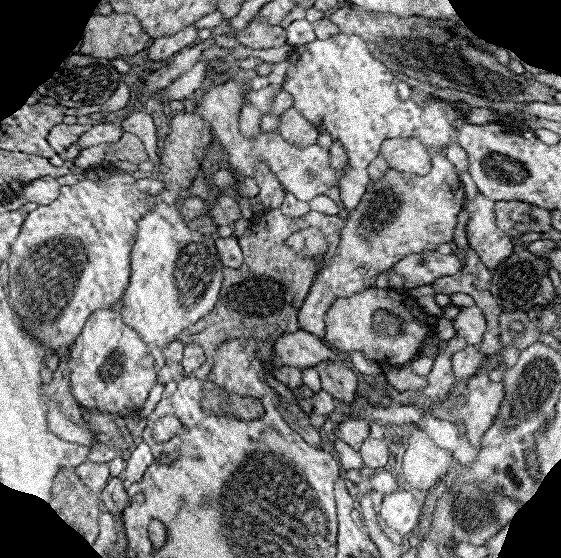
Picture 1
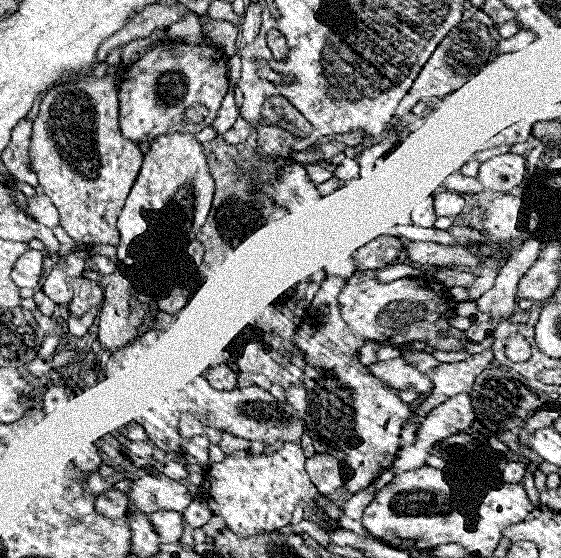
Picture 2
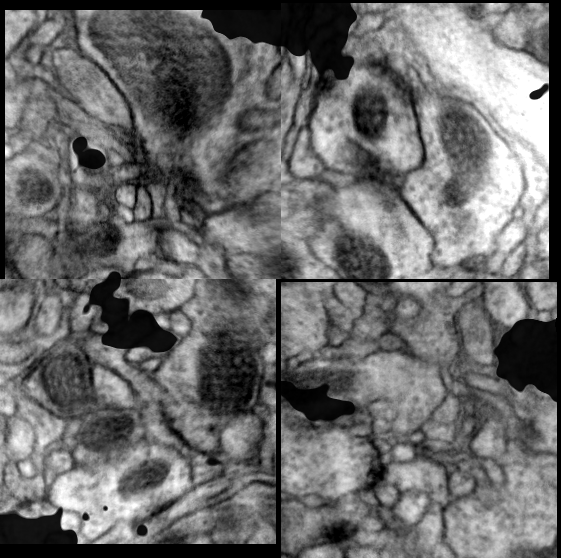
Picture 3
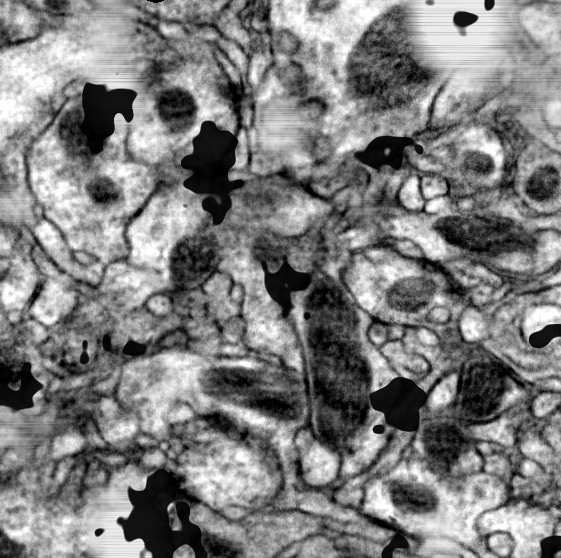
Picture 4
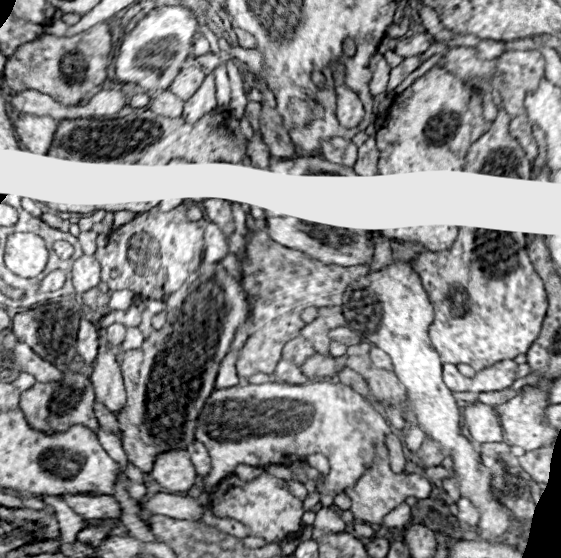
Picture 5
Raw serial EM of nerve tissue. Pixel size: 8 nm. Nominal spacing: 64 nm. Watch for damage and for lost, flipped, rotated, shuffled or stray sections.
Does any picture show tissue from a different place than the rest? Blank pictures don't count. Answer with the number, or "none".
none

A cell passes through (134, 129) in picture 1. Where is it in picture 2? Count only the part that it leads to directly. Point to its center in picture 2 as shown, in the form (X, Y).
(78, 327)

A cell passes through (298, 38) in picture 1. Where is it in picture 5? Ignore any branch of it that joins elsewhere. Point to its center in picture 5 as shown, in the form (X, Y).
(306, 552)

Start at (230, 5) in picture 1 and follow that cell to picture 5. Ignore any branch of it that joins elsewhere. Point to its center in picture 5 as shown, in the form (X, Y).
(378, 547)

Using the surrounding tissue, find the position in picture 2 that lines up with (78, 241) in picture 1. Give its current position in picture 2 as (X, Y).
(85, 178)

